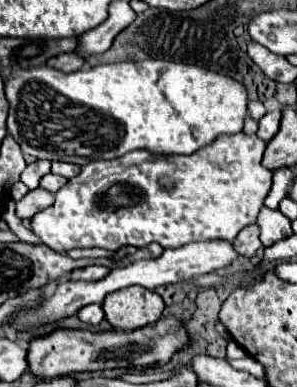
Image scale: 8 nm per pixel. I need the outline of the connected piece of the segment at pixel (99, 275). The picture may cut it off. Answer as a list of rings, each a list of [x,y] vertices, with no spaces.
[[[86,266],[82,270],[74,270],[70,274],[70,278],[72,280],[88,280],[88,282],[94,282],[94,280],[102,280],[108,272],[110,272],[110,268],[106,268],[106,266]]]

